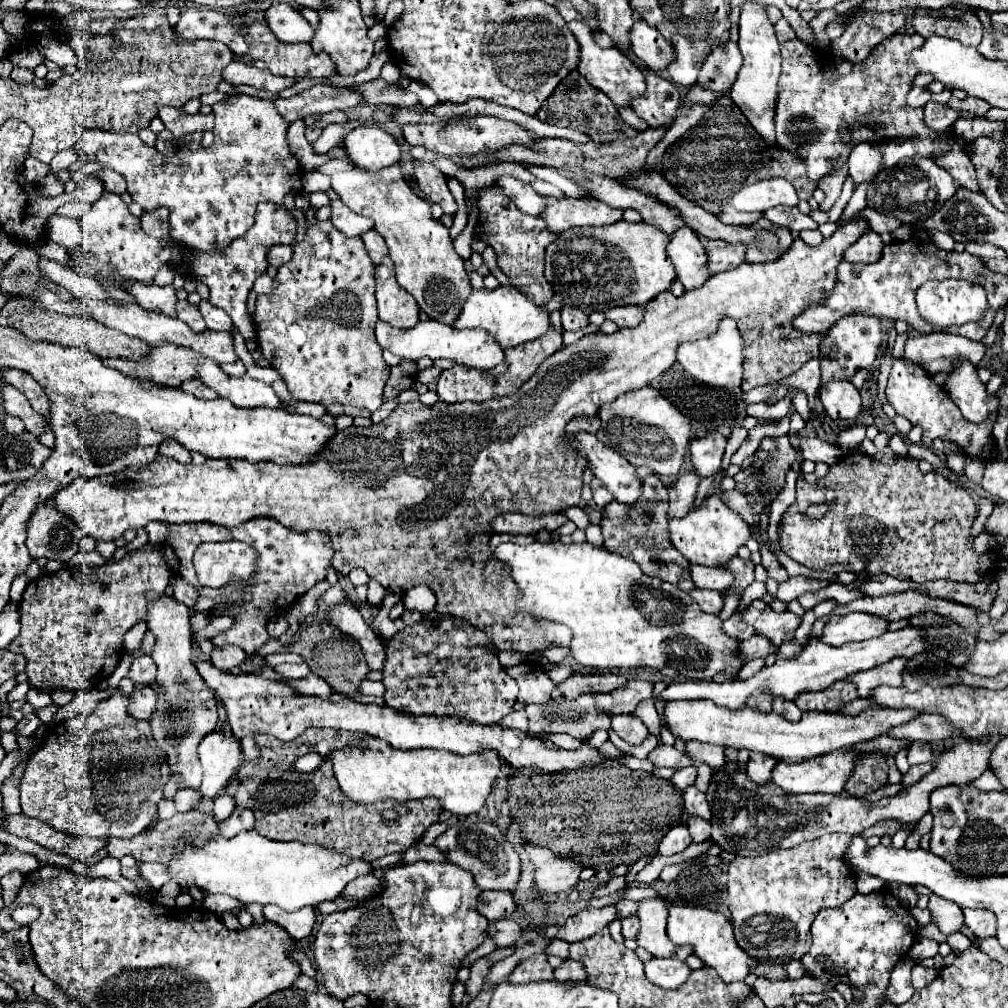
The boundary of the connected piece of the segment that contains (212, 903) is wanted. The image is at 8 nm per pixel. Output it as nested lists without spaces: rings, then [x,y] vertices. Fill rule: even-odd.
[[[207,896],[203,900],[203,906],[211,912],[229,912],[229,910],[243,910],[239,900],[233,900],[229,896]]]

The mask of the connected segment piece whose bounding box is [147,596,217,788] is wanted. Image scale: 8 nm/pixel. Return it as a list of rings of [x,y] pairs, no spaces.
[[[159,598],[157,602],[149,604],[147,612],[147,628],[155,634],[157,644],[153,648],[151,658],[155,660],[157,672],[157,710],[153,714],[151,732],[157,740],[159,748],[167,754],[171,770],[183,776],[181,786],[199,788],[201,786],[201,764],[197,758],[197,744],[199,740],[213,732],[217,724],[217,700],[215,694],[209,690],[201,674],[191,662],[191,624],[189,624],[189,608],[175,602],[173,598]]]

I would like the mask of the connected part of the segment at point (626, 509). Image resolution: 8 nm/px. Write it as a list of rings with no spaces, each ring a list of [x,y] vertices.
[[[643,478],[641,484],[641,500],[637,504],[619,504],[619,502],[609,502],[603,508],[603,518],[601,518],[601,532],[603,532],[603,546],[607,552],[625,556],[635,560],[641,570],[647,576],[657,576],[685,592],[693,590],[695,584],[691,582],[689,576],[689,562],[685,556],[681,556],[671,540],[669,540],[669,530],[667,530],[667,510],[669,510],[669,500],[667,500],[667,488],[659,478]]]

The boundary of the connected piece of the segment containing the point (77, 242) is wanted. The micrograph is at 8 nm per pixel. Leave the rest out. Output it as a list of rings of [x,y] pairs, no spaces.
[[[53,216],[47,224],[47,234],[53,242],[65,246],[69,252],[79,250],[83,236],[81,236],[81,226],[79,220],[75,218],[63,218],[63,216]]]

